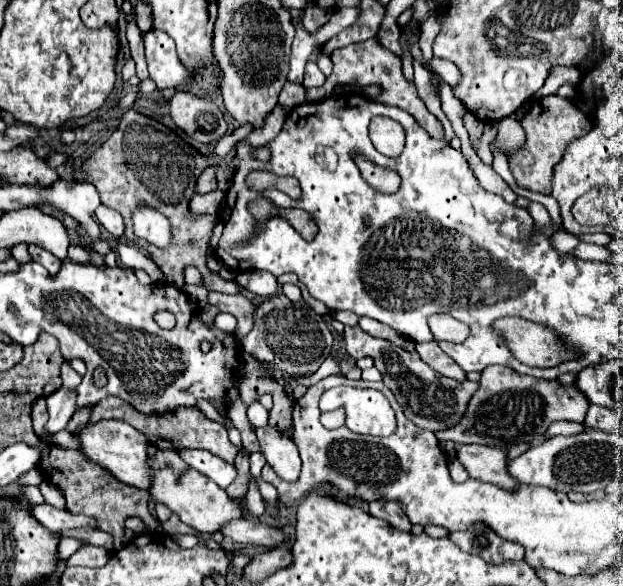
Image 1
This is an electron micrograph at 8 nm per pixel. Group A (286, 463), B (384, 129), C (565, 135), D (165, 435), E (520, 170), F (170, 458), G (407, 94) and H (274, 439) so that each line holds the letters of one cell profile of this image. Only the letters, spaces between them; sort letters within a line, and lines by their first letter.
A H
B
C E
D
F
G

